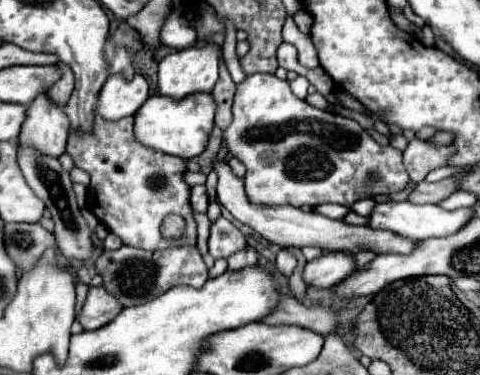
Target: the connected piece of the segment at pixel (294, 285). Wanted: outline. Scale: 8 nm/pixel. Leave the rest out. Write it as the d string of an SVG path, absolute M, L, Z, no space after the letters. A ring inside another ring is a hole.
M290 247L288 248L290 251L294 251L296 253L296 257L298 257L298 265L294 270L293 274L289 277L289 288L293 294L293 296L301 302L303 295L307 291L307 287L303 281L302 274L303 268L306 264L306 259L303 256L302 252L298 248Z

